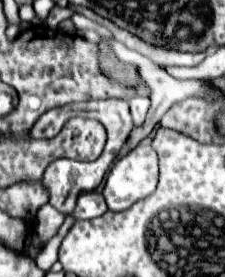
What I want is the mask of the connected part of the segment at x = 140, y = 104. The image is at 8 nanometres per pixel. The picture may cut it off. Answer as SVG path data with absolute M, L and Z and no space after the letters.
M136 96L136 98L130 100L130 112L132 112L132 118L134 118L134 124L136 124L136 126L142 126L148 108L150 108L150 100L148 100L148 98Z

